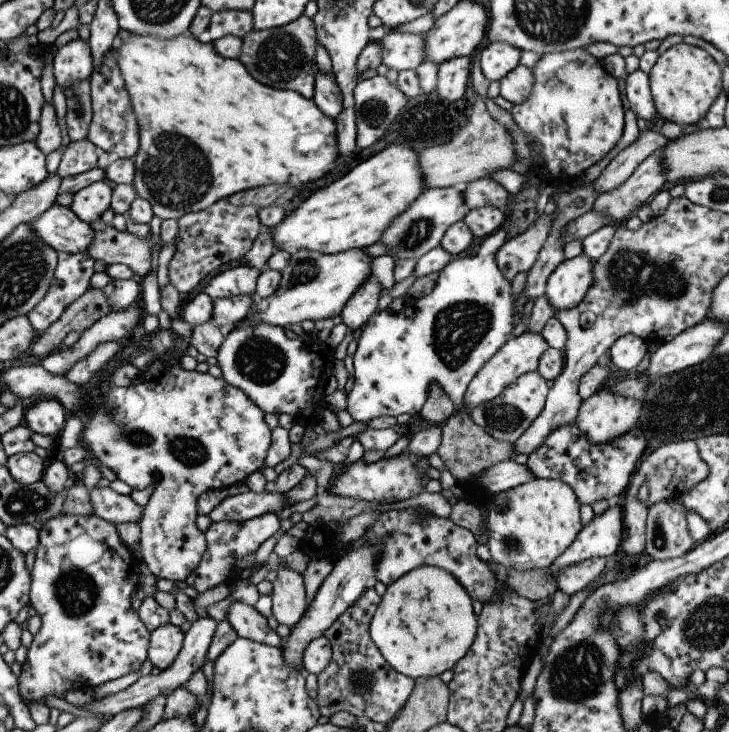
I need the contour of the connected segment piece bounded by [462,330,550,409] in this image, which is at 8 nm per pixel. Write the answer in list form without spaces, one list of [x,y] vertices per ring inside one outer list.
[[[525,331],[519,334],[516,338],[511,337],[489,360],[487,363],[471,378],[471,382],[467,384],[467,389],[463,394],[462,402],[465,407],[472,409],[475,406],[485,404],[489,400],[495,399],[503,390],[515,382],[519,376],[524,373],[533,372],[537,369],[539,356],[550,348],[547,342],[541,338],[540,334],[533,334],[533,332]]]

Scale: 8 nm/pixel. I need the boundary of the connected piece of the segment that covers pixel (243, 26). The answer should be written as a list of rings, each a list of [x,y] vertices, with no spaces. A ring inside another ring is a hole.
[[[221,10],[212,12],[205,36],[210,41],[226,35],[242,38],[251,28],[251,12],[239,10]]]

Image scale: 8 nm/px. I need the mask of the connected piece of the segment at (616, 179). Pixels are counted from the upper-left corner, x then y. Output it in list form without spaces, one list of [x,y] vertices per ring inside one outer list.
[[[641,130],[637,134],[637,138],[629,144],[626,148],[623,148],[617,156],[613,156],[609,161],[609,164],[601,170],[601,174],[591,182],[593,184],[593,190],[597,194],[603,194],[603,192],[613,191],[617,186],[620,186],[629,178],[631,172],[641,164],[643,160],[651,152],[664,149],[665,144],[669,140],[659,134],[659,132],[653,132],[653,130]]]

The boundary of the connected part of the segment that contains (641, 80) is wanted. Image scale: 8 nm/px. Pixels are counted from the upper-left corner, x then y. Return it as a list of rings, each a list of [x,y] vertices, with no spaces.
[[[637,68],[631,74],[626,74],[624,81],[623,94],[635,117],[645,121],[655,117],[656,109],[651,99],[648,75]]]

